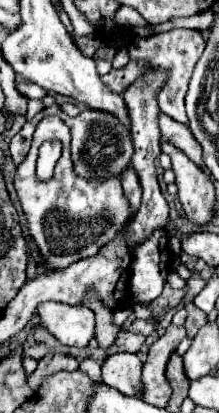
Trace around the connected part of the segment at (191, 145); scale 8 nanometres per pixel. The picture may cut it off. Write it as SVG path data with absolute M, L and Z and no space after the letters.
M162 112L158 114L158 124L160 124L160 134L162 134L160 140L182 150L194 164L198 164L202 168L202 150L198 150L198 142L194 142L190 128L186 124L174 122L170 116L166 116Z

